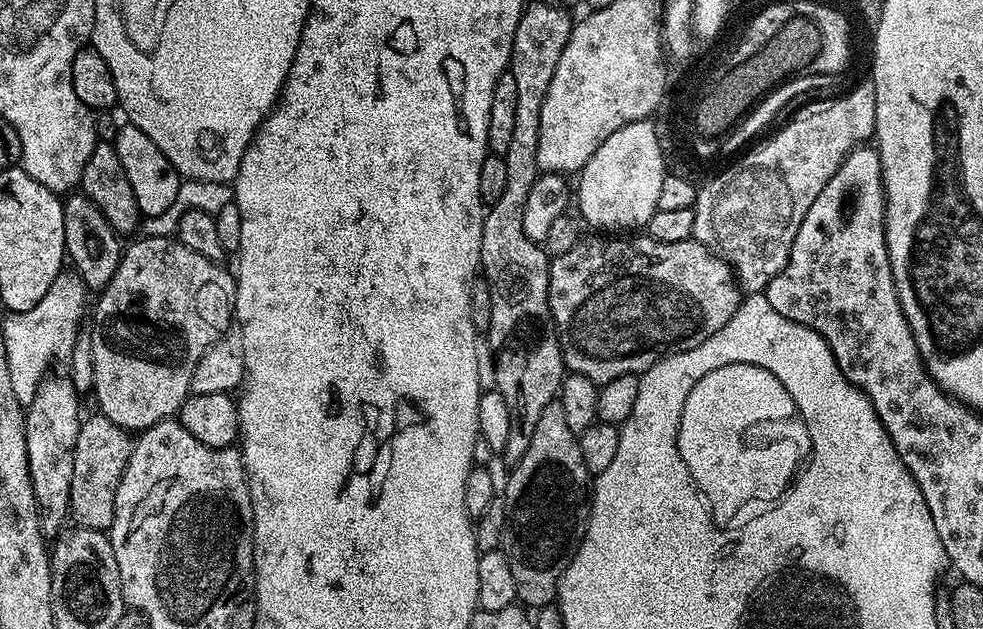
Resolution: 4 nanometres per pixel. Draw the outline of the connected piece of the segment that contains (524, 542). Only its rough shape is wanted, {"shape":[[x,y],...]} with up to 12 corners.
{"shape":[[559,398],[502,488],[517,601],[539,610],[588,529]]}

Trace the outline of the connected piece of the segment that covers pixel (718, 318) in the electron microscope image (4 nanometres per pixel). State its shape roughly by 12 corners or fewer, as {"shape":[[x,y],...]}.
{"shape":[[585,235],[548,269],[597,386],[718,334],[742,292],[696,240]]}

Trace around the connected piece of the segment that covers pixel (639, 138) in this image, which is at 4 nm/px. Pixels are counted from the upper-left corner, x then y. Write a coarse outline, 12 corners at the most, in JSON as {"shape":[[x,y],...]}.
{"shape":[[632,122],[581,169],[581,219],[647,227],[666,174],[656,125]]}

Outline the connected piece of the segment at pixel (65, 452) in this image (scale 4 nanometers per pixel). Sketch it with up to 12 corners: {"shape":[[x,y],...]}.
{"shape":[[49,375],[26,405],[26,454],[48,538],[70,516],[80,396]]}

